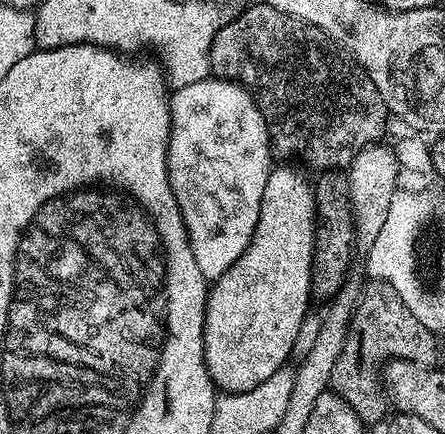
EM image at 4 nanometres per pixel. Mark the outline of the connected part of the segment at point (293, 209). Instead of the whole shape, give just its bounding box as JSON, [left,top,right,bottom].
[203,164,317,394]

